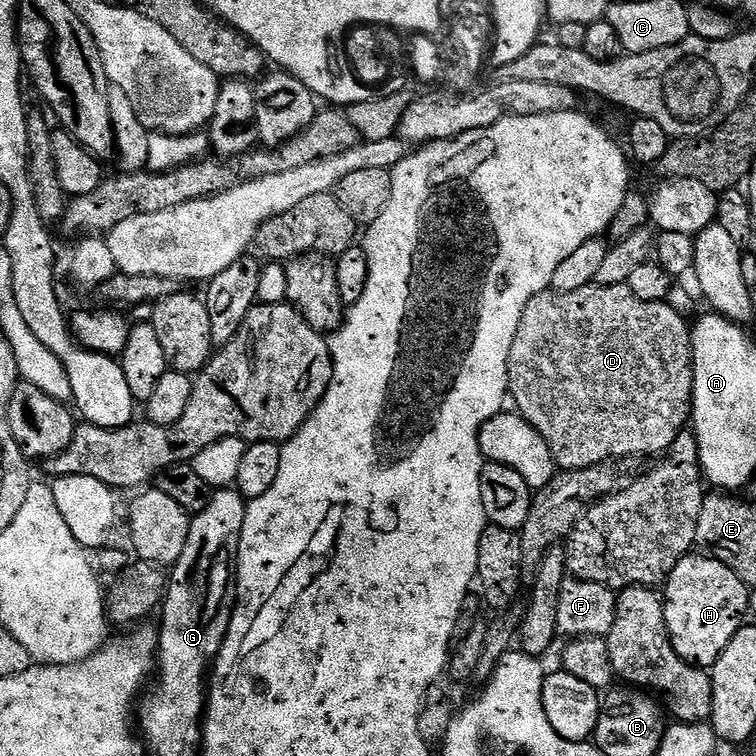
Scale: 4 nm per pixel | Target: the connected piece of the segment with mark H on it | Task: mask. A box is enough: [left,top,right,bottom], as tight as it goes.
[662,555,750,670]

